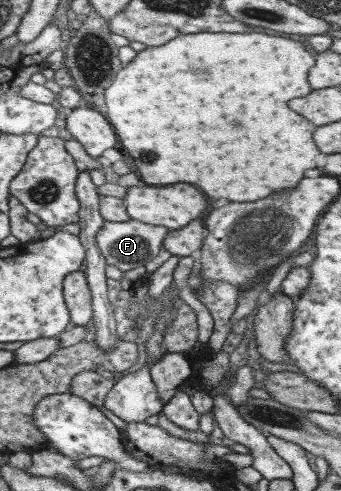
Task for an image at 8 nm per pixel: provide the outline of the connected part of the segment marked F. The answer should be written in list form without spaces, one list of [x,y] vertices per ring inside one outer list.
[[[135,220],[127,222],[103,222],[102,228],[95,234],[94,240],[97,249],[105,260],[107,266],[116,266],[121,273],[144,266],[153,259],[162,246],[167,232],[163,226],[151,226]]]

